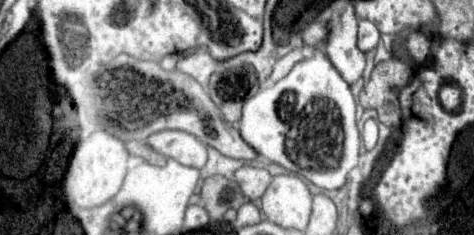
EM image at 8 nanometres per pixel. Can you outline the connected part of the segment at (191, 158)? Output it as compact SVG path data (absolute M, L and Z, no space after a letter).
M162 130L152 134L146 144L166 156L166 158L174 158L180 164L186 166L194 166L194 168L202 168L206 164L206 144L202 144L196 136L188 134L188 132L180 132L180 130Z

